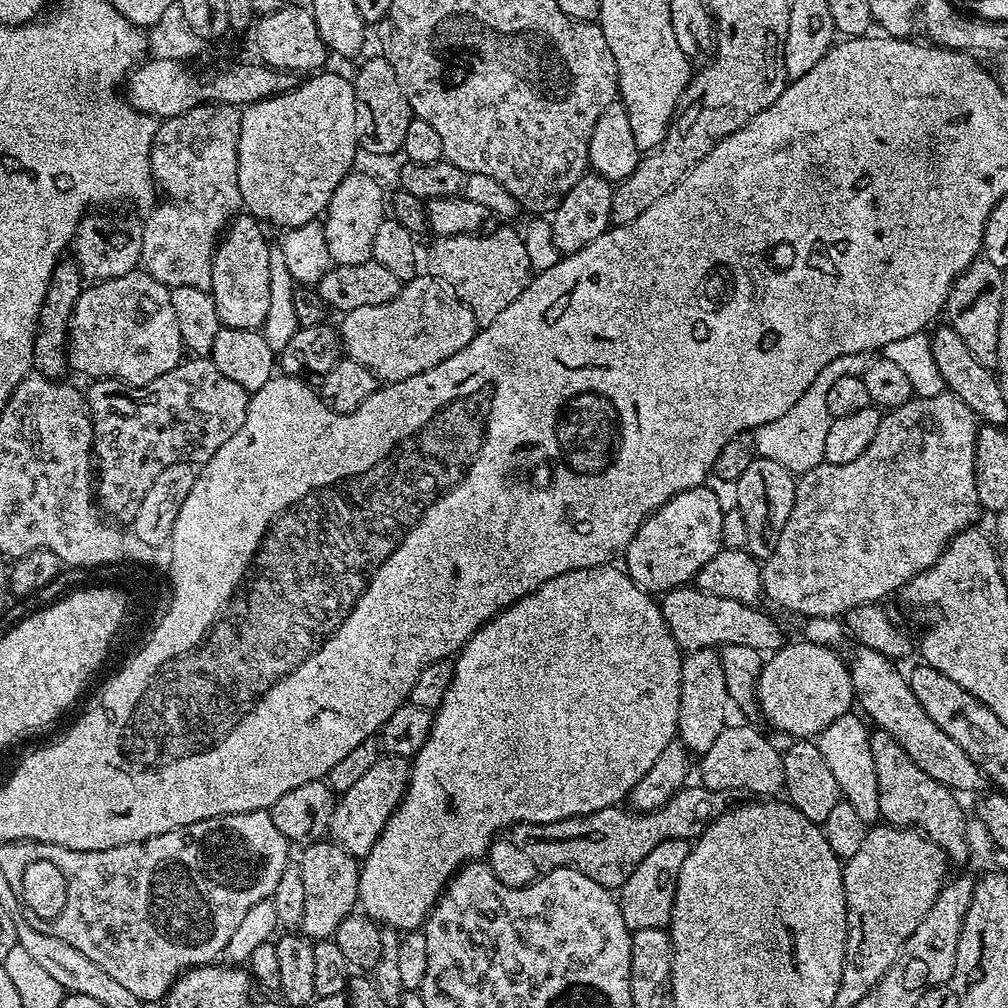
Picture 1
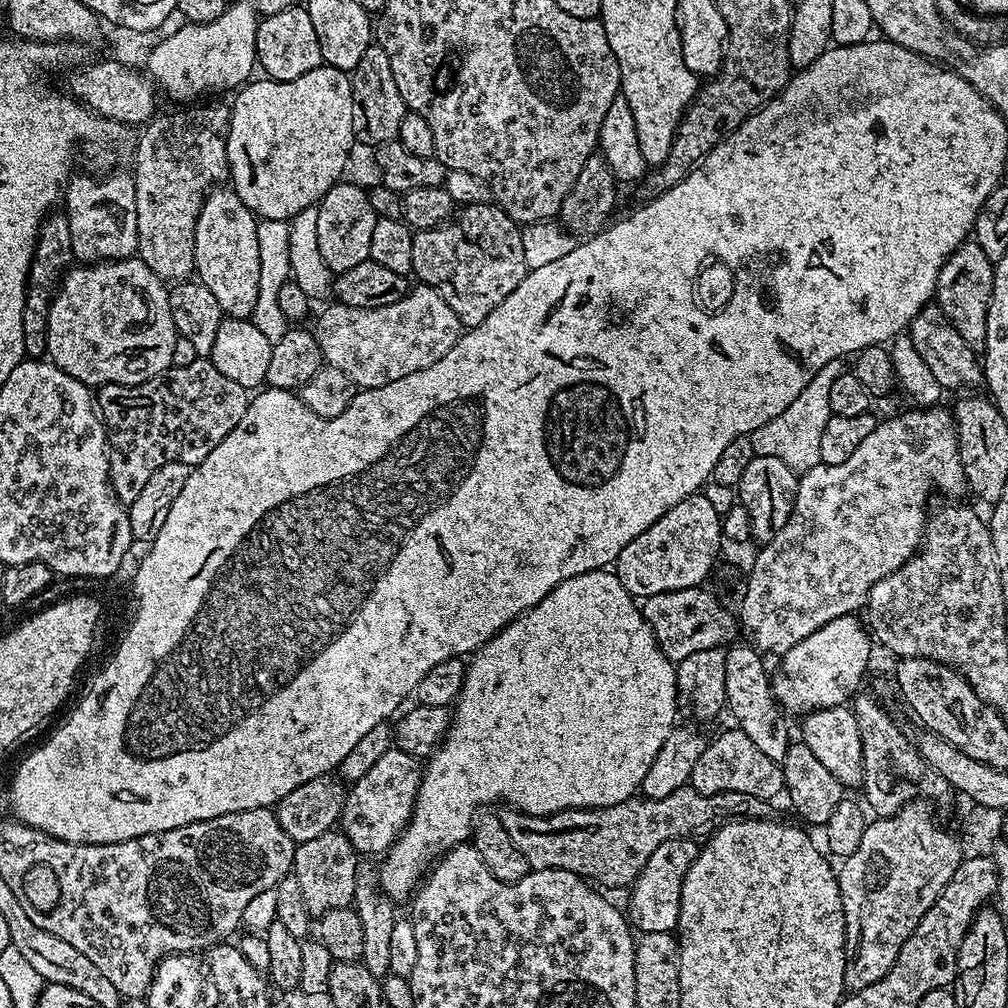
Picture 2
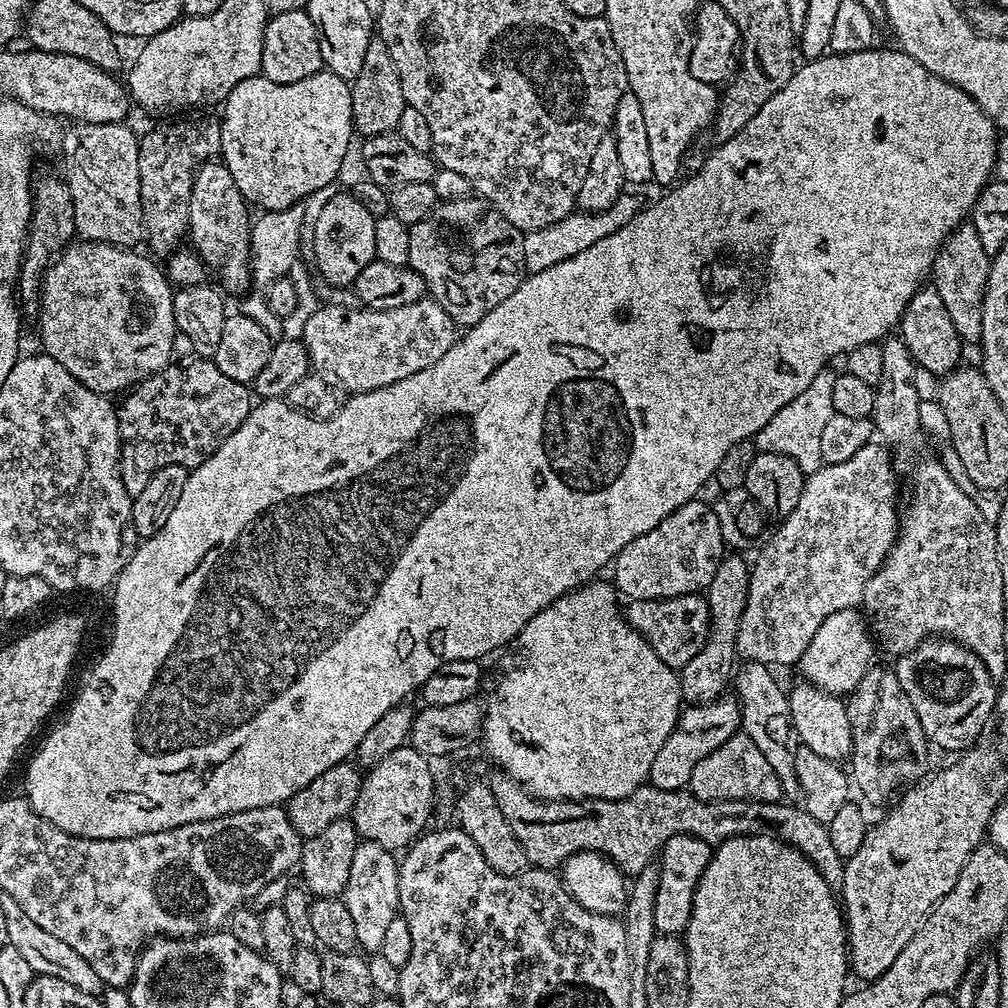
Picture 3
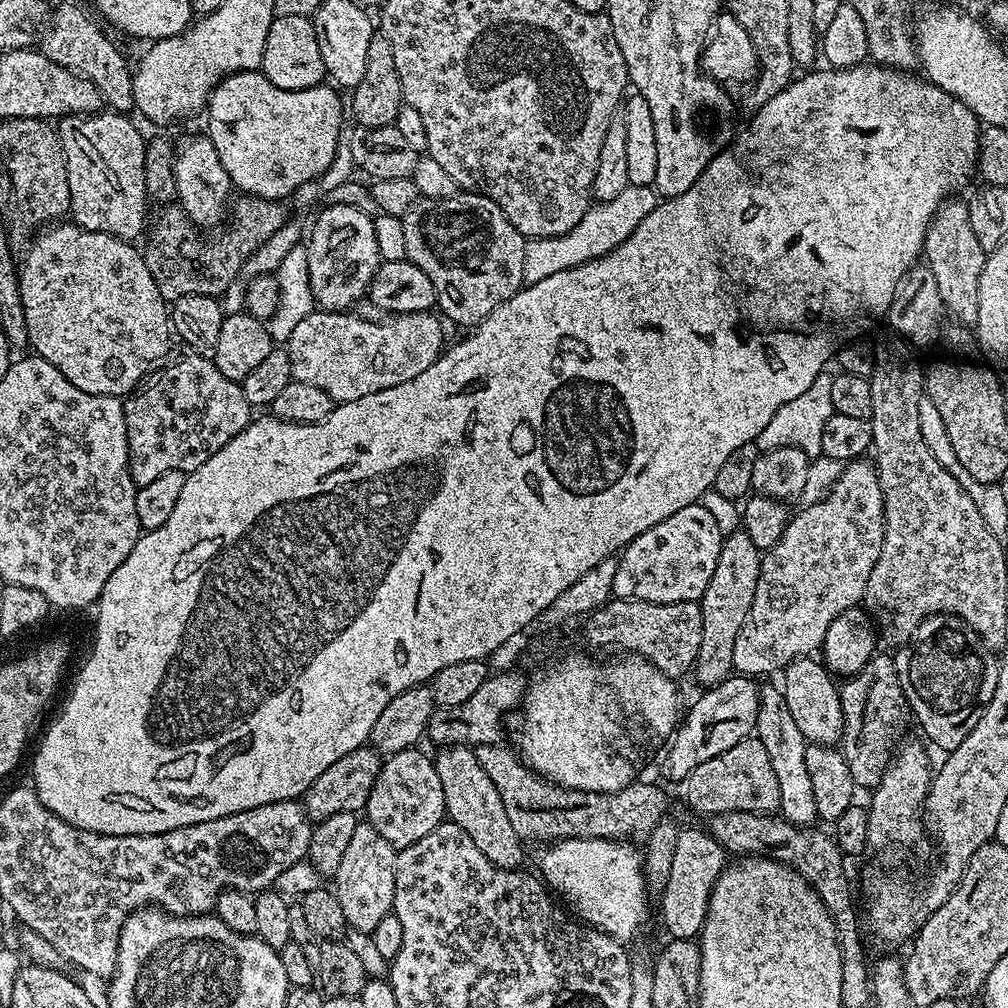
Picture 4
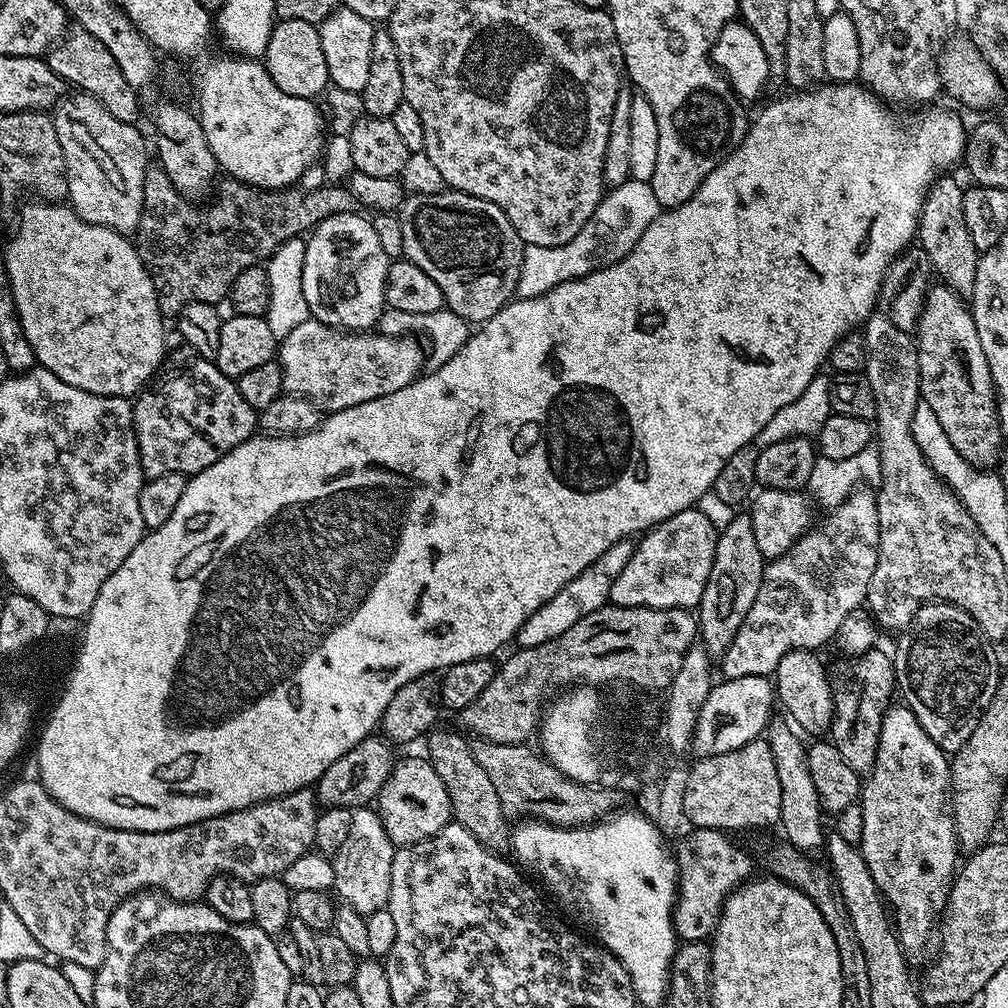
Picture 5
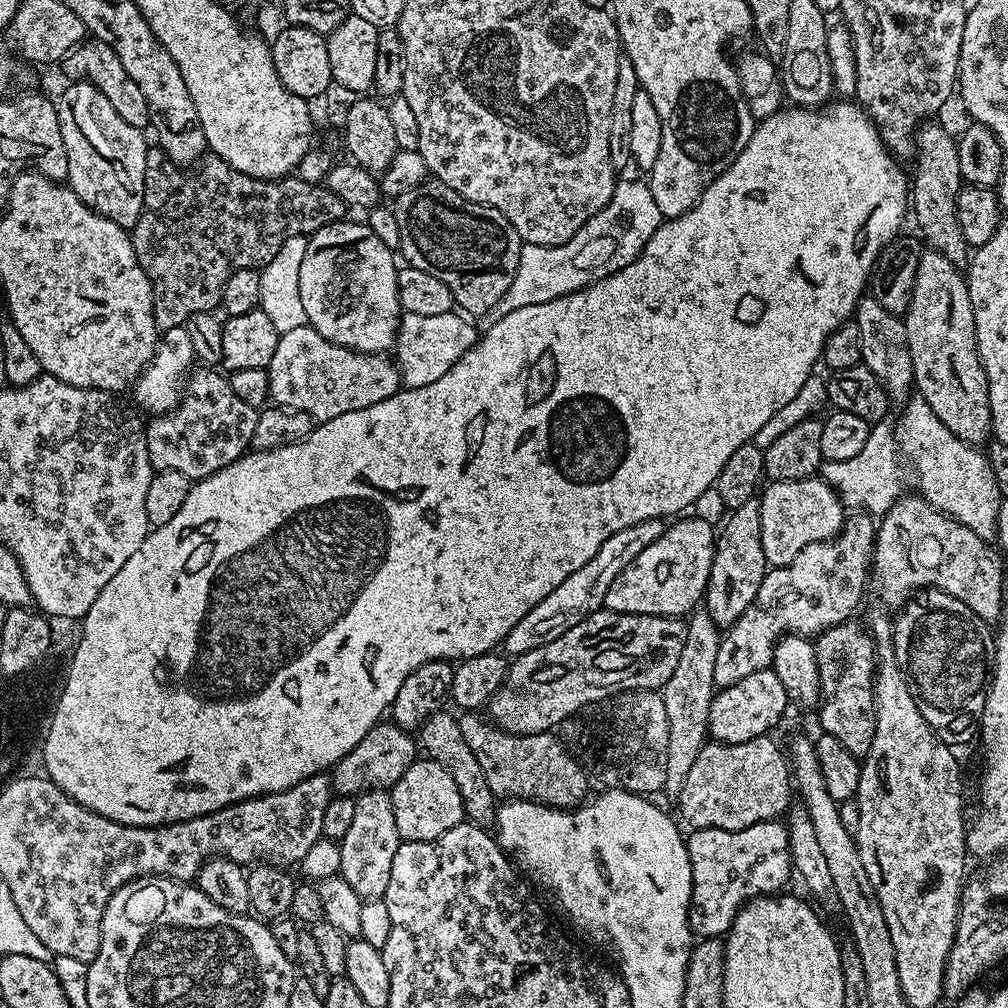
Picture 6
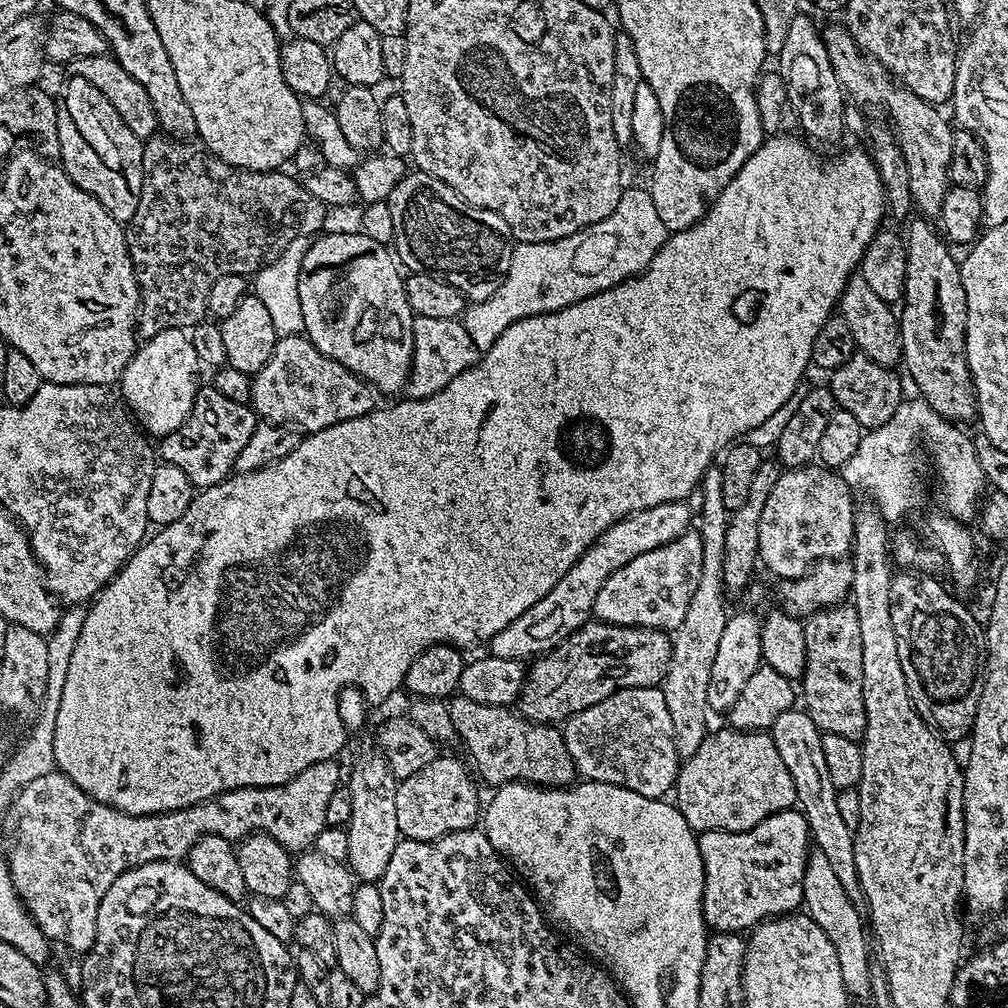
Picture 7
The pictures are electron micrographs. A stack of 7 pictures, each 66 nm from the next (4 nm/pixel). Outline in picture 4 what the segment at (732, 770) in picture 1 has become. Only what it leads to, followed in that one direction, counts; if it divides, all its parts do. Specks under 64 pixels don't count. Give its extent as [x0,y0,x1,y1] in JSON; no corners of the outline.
[683,738,780,818]

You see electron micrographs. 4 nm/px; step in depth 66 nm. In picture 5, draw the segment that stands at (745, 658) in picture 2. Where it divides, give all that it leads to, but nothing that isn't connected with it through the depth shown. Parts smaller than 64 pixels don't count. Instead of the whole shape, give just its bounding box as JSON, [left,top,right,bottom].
[766,718,826,854]

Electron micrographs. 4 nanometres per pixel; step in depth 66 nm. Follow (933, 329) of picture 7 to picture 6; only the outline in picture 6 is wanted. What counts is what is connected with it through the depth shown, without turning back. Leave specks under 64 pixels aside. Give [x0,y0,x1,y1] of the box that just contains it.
[902,251,992,445]

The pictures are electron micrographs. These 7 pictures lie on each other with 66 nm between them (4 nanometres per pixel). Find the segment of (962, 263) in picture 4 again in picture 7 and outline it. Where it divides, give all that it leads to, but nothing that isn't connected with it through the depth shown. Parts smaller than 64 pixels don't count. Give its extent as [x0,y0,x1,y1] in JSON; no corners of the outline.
[822,22,954,218]

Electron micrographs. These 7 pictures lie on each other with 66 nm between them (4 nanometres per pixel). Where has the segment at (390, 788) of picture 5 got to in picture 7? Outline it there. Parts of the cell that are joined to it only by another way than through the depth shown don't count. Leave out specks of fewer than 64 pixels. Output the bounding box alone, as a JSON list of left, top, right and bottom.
[397,754,482,840]

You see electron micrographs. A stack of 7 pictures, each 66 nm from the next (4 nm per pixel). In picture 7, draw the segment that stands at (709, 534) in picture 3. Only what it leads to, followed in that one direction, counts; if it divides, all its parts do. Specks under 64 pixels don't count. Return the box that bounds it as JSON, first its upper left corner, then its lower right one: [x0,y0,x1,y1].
[592,530,702,633]

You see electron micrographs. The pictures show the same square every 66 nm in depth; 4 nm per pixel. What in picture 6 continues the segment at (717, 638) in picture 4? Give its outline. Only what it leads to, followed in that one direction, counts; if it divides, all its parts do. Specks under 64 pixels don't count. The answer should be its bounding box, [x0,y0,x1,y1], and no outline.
[704,496,767,630]

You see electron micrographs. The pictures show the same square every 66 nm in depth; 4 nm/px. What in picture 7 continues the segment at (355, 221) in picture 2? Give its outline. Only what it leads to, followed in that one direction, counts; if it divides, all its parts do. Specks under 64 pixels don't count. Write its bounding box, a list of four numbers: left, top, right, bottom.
[298,231,414,393]

